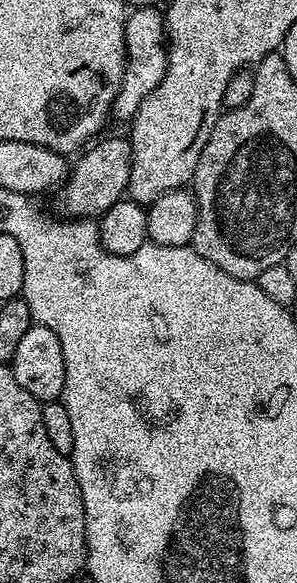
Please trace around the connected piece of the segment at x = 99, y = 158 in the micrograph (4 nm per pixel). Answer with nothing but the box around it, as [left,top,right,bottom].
[57,137,131,217]

